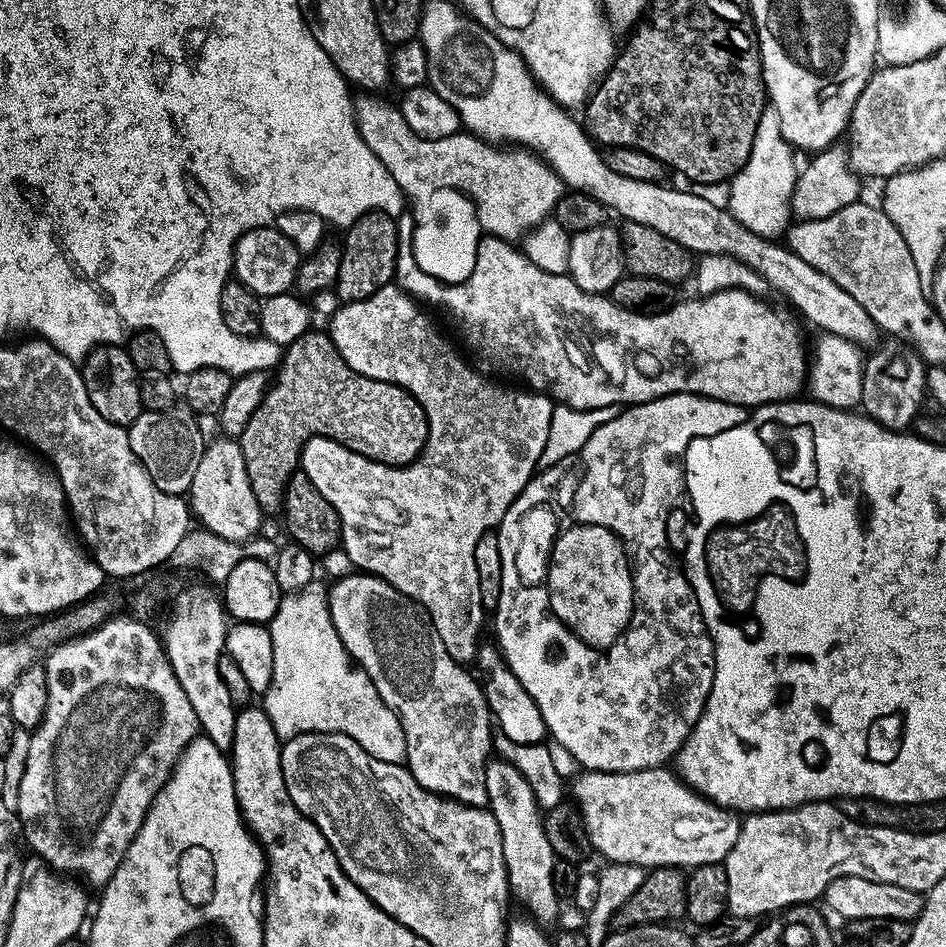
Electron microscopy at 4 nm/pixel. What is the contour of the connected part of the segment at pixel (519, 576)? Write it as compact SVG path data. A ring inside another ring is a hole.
M577 526L574 532L566 536L557 535L552 564L556 568L565 567L564 572L568 576L576 575L584 579L581 580L584 583L568 582L568 600L572 600L576 592L590 591L588 582L597 578L602 581L604 592L594 597L596 609L592 624L604 624L604 628L592 628L592 632L584 628L584 638L578 638L566 620L556 614L554 582L526 572L525 563L506 566L502 570L502 594L494 610L500 654L530 698L534 698L548 727L548 736L555 743L566 746L566 750L578 758L581 769L590 772L641 772L647 768L659 768L675 757L694 730L704 703L708 701L714 678L716 659L712 653L712 639L704 621L704 611L700 608L700 596L692 589L684 572L674 580L661 576L640 576L640 600L644 600L644 612L636 616L636 628L624 636L624 620L630 610L630 580L622 558L631 553L630 542L624 534L610 534L610 530L606 530L591 537L592 549L588 549L583 544L585 536L586 530L582 526ZM584 640L588 640L588 644L596 644L596 648L608 648L609 656L604 661L597 658L590 660L591 667L596 670L592 680L572 681L568 673L568 644L583 653L586 651Z

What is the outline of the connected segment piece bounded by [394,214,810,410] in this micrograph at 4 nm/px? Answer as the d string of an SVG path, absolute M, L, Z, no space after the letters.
M408 214L401 215L398 220L400 230L400 249L396 259L395 283L399 284L409 296L419 298L421 301L429 300L432 304L444 304L444 308L460 323L464 336L472 348L480 347L484 356L489 356L500 368L509 368L512 372L524 376L527 372L536 372L536 376L545 384L547 395L555 398L561 405L569 408L616 408L617 406L631 406L633 404L645 404L648 400L656 400L660 396L669 396L675 392L694 392L699 396L709 396L712 400L728 400L732 404L743 404L749 410L755 410L762 404L775 404L781 400L791 400L797 395L800 387L806 384L809 375L810 352L804 349L804 336L796 325L795 315L787 316L776 308L771 308L764 298L752 292L744 291L743 288L721 288L716 293L708 296L697 295L696 300L684 300L673 303L672 307L664 312L641 312L634 308L624 308L616 304L604 294L595 292L583 292L567 274L550 274L542 270L527 254L527 251L516 249L515 243L507 240L499 240L496 236L481 235L480 244L477 247L477 262L474 270L464 282L447 284L440 281L434 274L426 274L422 266L418 266L418 258L414 256L412 245L412 233L414 227L413 217Z

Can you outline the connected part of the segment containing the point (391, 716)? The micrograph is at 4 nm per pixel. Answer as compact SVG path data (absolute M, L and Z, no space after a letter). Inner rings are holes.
M313 582L301 592L285 595L276 616L270 621L270 631L274 646L274 674L270 678L270 686L262 693L262 707L281 741L307 732L341 732L354 738L362 750L382 762L404 764L407 761L408 747L402 722L397 718L396 711L382 702L374 682L363 668L354 663L344 648L342 638L338 636L338 630L334 630L334 622L330 618L326 588L319 582Z

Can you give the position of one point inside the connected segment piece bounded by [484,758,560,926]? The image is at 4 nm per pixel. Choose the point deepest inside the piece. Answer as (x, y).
(530, 859)

